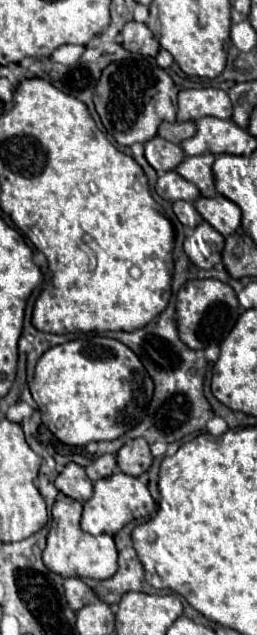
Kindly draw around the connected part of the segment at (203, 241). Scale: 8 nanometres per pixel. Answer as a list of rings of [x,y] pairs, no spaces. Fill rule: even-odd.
[[[199,223],[191,237],[185,239],[183,249],[187,257],[201,269],[211,269],[221,261],[223,235],[217,233],[209,223]]]

